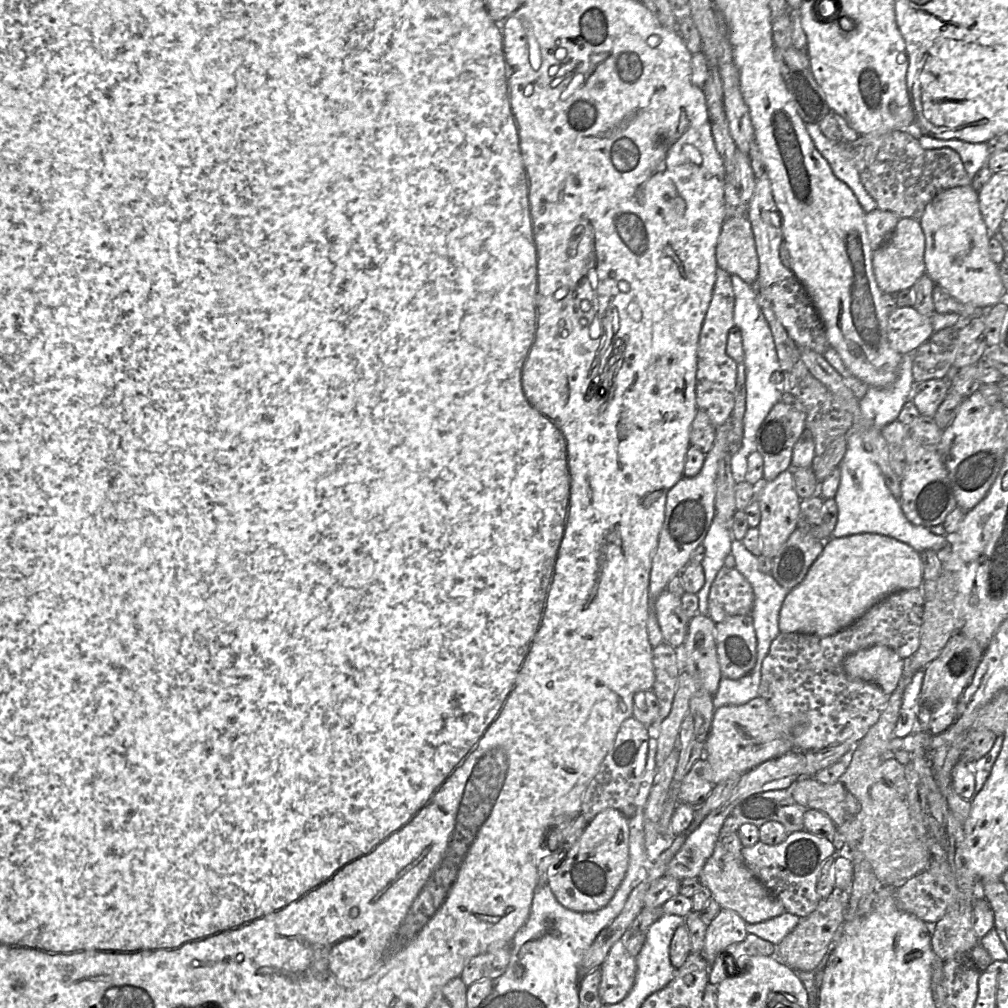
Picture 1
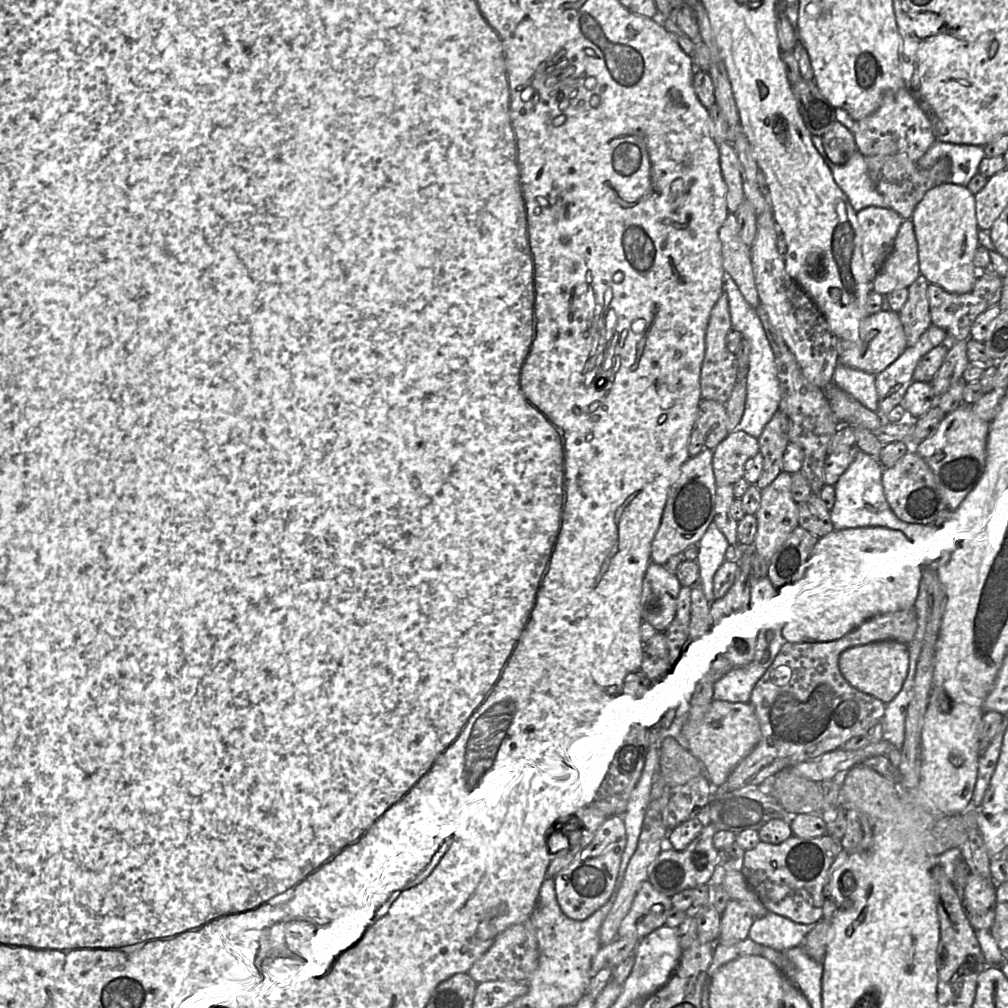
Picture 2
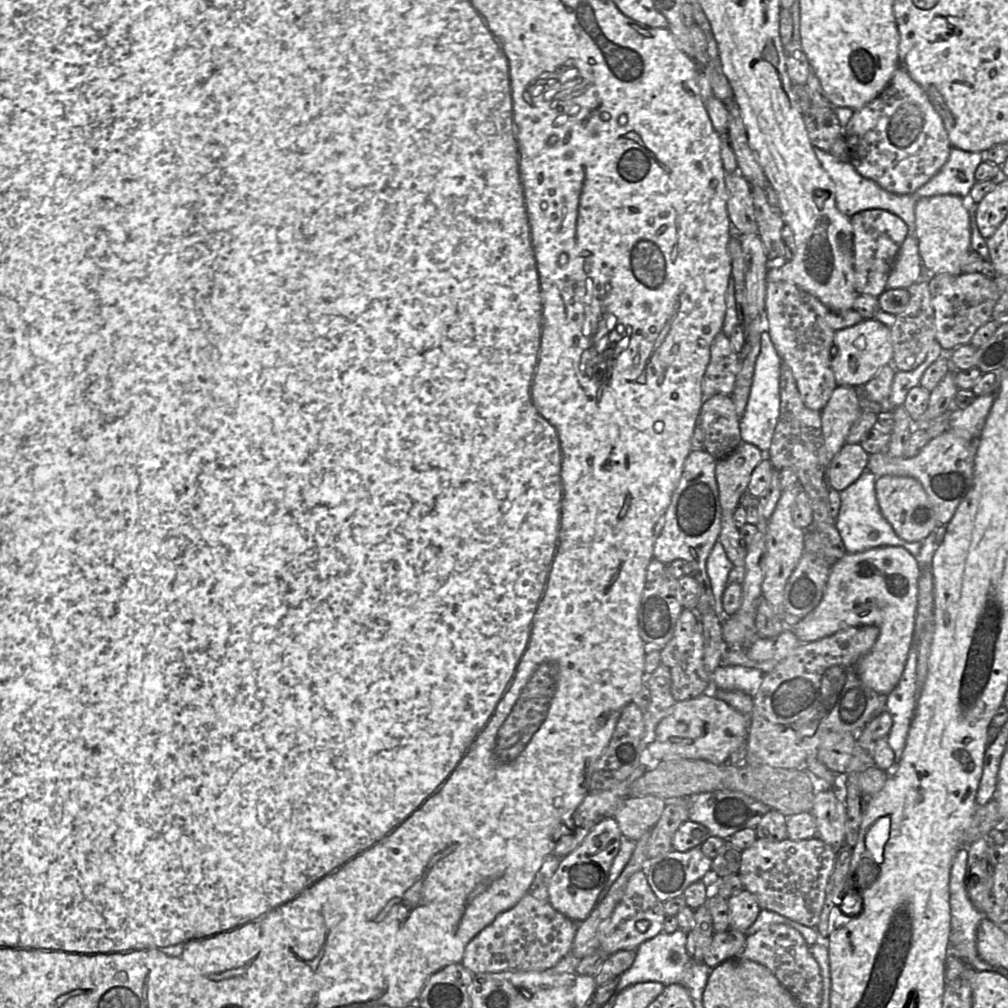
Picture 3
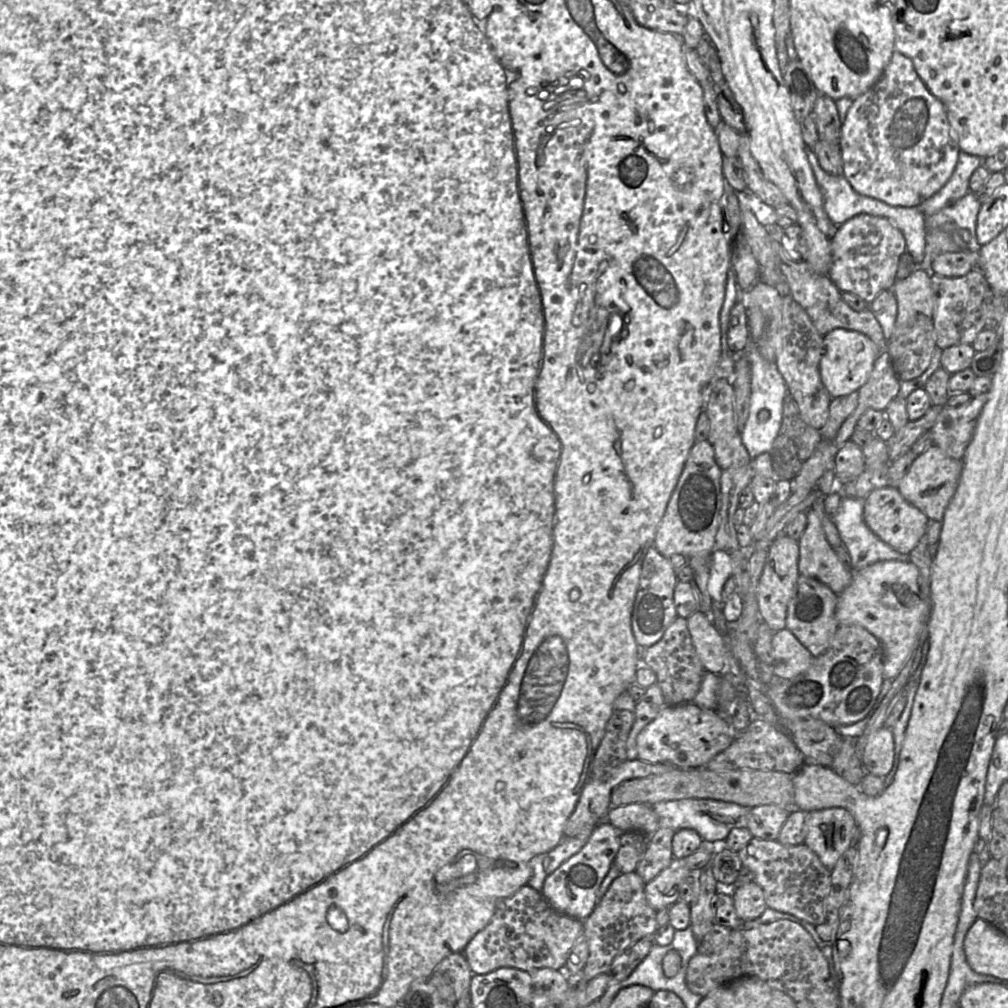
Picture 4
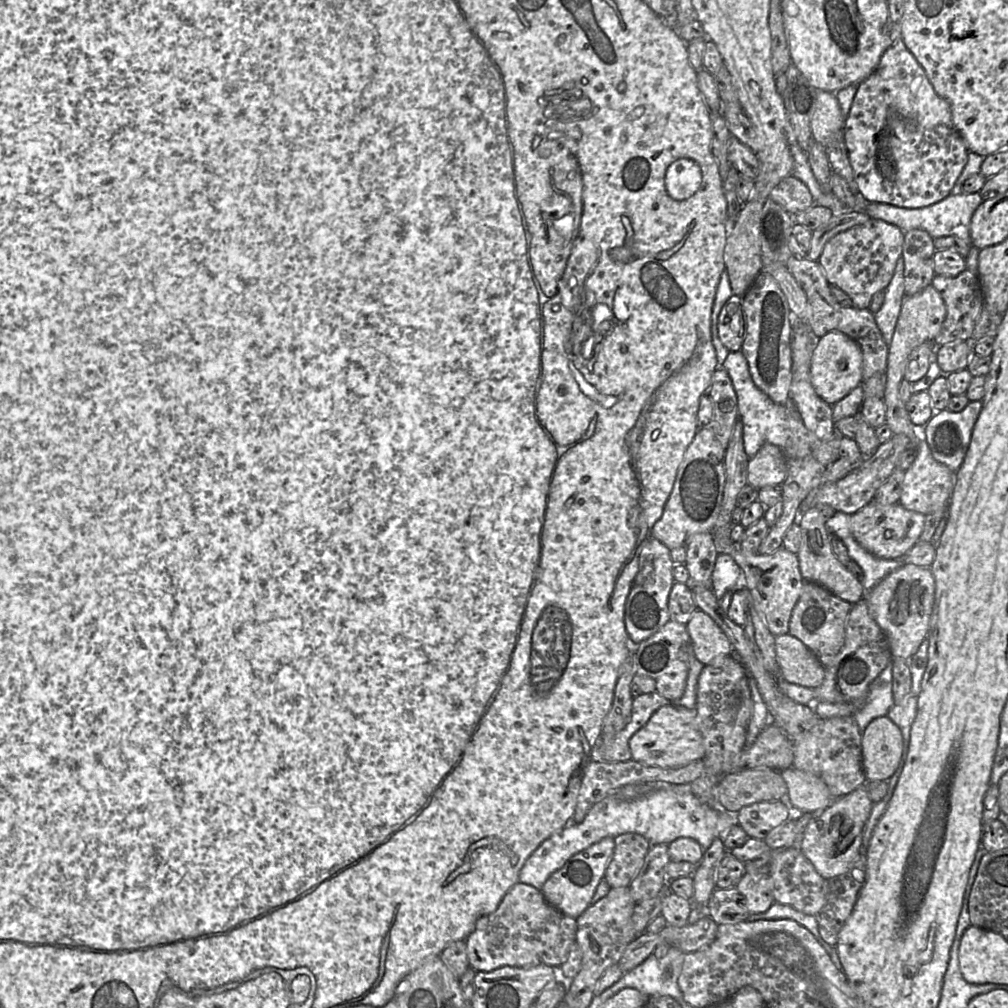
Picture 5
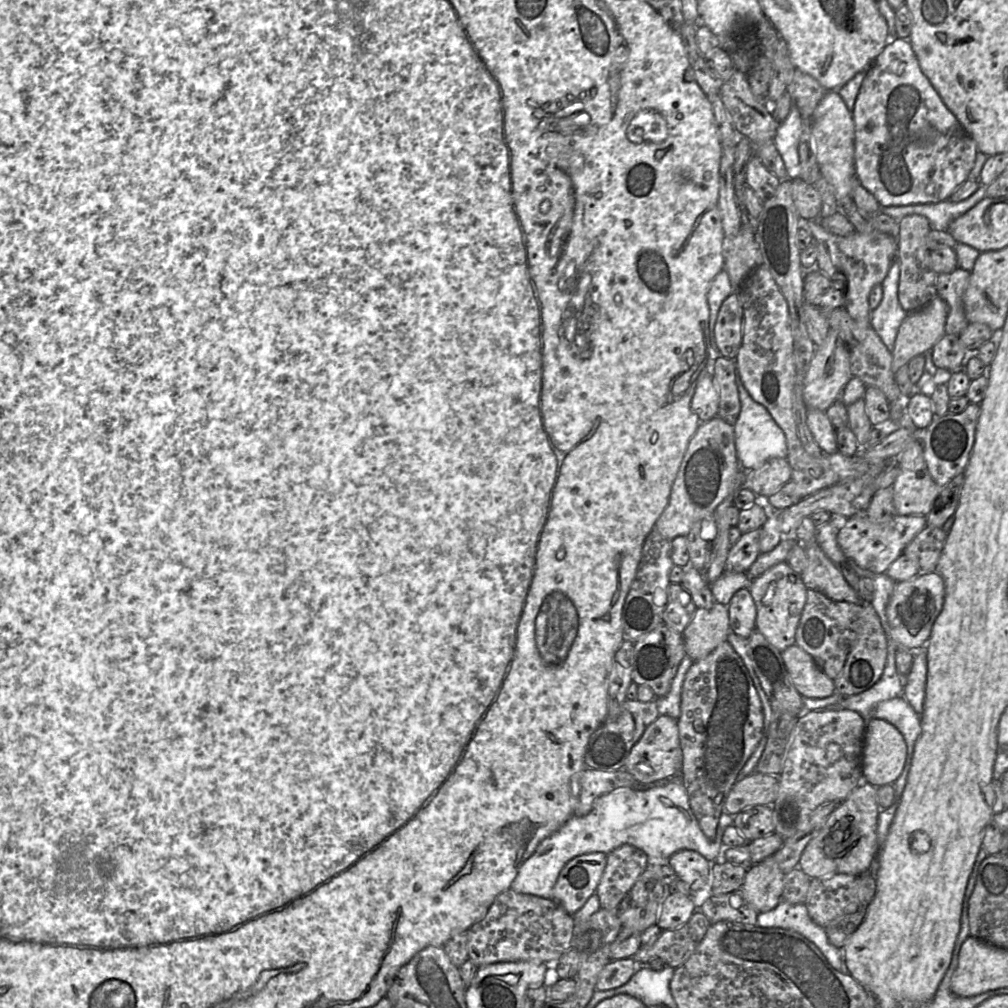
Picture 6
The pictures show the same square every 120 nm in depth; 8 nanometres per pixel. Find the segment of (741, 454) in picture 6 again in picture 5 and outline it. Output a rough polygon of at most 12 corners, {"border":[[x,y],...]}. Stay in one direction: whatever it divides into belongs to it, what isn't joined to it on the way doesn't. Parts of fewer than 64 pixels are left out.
{"border":[[741,350],[722,367],[737,396],[743,445],[752,459],[765,444],[783,448],[789,405],[756,386]]}

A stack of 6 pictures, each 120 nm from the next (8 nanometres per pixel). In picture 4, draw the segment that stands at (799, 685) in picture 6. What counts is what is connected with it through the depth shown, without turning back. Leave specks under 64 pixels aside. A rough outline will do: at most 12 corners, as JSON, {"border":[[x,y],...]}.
{"border":[[787,628],[774,633],[773,674],[791,679],[814,658]]}

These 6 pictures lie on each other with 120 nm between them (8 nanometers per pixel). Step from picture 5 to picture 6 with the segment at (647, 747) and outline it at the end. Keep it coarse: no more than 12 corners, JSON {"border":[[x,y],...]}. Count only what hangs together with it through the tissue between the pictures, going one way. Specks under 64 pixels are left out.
{"border":[[659,715],[631,748],[626,770],[649,784],[679,777],[677,720]]}

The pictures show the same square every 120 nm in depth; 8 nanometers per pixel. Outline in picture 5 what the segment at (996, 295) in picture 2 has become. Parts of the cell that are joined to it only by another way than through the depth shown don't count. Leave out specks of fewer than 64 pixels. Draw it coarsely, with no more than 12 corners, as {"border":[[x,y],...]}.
{"border":[[977,272],[935,275],[947,311],[933,341],[971,342],[984,304]]}

